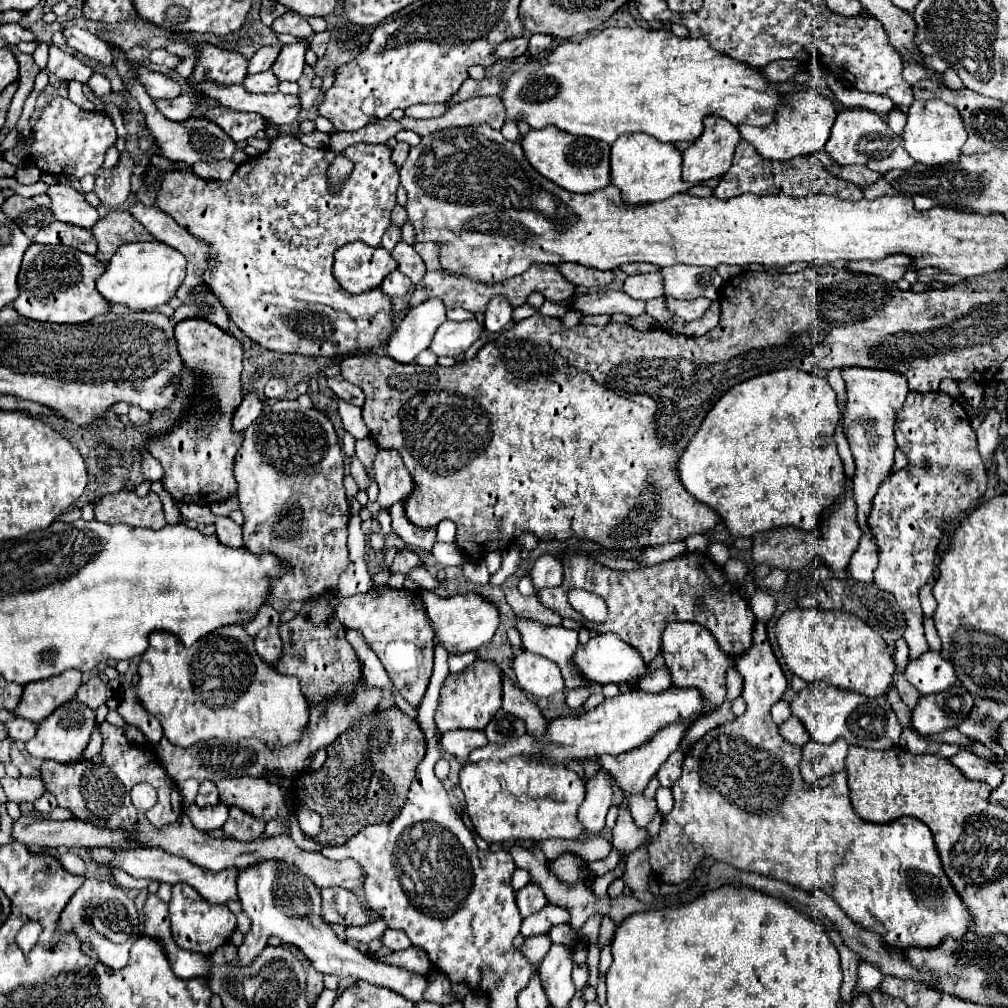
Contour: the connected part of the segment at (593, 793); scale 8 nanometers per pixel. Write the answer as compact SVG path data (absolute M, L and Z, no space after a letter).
M598 770L588 782L586 782L586 796L580 804L578 818L584 824L588 834L598 834L606 824L604 818L608 814L608 808L612 806L612 784L614 778L606 774L606 770Z

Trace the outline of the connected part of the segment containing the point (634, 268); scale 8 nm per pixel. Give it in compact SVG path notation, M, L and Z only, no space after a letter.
M622 264L620 270L626 272L628 276L632 276L632 274L640 274L640 272L656 272L660 268L652 266L652 264Z

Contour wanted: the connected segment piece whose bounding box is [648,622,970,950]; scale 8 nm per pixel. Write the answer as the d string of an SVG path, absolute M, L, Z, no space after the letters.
M758 622L754 626L754 646L744 652L740 658L736 658L736 668L740 670L740 674L744 676L744 687L742 697L746 700L746 712L728 722L728 724L722 724L714 730L710 730L706 736L702 736L696 744L692 744L692 748L686 752L686 758L684 758L684 766L682 766L682 776L680 780L672 786L672 796L674 796L674 810L664 816L662 820L662 828L660 828L660 834L658 838L654 838L650 844L648 844L648 854L650 854L650 866L654 870L654 874L658 878L662 878L666 884L682 884L686 882L694 872L696 868L700 866L700 862L704 858L714 858L714 860L720 860L720 862L728 862L740 870L750 870L750 872L758 872L758 874L764 874L764 876L772 876L776 880L782 880L782 882L788 882L788 884L794 884L806 892L814 892L814 890L822 890L826 892L846 914L850 920L854 920L858 926L862 926L864 930L870 930L870 932L876 932L884 938L884 942L892 948L898 948L898 950L908 950L908 948L936 948L944 942L946 936L952 936L954 940L960 940L968 930L970 930L970 912L966 910L966 906L962 906L962 900L958 898L958 892L954 890L950 878L946 876L946 872L942 870L942 862L940 862L940 854L936 850L936 844L932 840L932 832L930 828L918 820L918 818L912 818L912 816L902 816L898 818L896 822L890 822L890 824L872 824L872 822L866 822L862 820L860 816L854 814L852 810L852 804L850 804L850 796L848 796L848 784L846 784L846 772L838 772L834 776L834 780L828 784L828 786L810 786L804 778L802 778L802 772L800 772L800 760L802 760L802 748L798 746L792 746L790 742L782 740L782 736L778 734L778 726L772 722L770 718L770 708L774 702L778 702L786 690L786 676L772 652L772 646L768 642L768 636L766 636L766 624L764 622Z

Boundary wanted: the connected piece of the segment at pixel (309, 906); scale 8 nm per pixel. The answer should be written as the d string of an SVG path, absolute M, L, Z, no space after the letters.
M270 860L270 862L260 862L258 866L250 866L242 870L238 876L238 900L242 904L242 910L252 920L252 928L246 932L244 942L238 948L242 966L250 964L264 950L272 934L282 934L282 944L292 944L300 948L302 954L314 966L314 970L322 974L366 980L370 984L384 986L412 1002L422 1000L424 990L426 990L426 976L368 958L356 946L342 942L332 930L332 926L322 920L320 890L310 882L310 878L300 874L296 866L286 866L286 864L278 864Z

